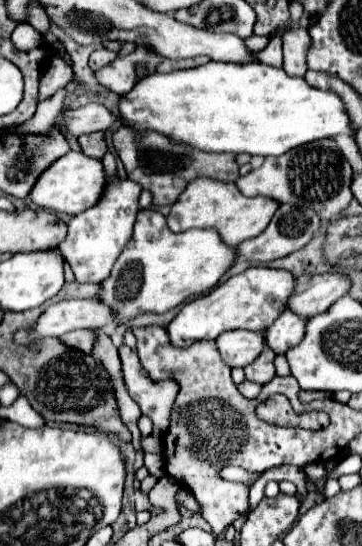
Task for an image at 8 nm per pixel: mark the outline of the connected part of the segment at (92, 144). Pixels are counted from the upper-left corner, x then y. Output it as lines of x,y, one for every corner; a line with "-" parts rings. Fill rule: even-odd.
84,133
80,135
80,147
82,153
94,157
94,159
102,159
102,155
106,153
106,143
104,143
104,133

